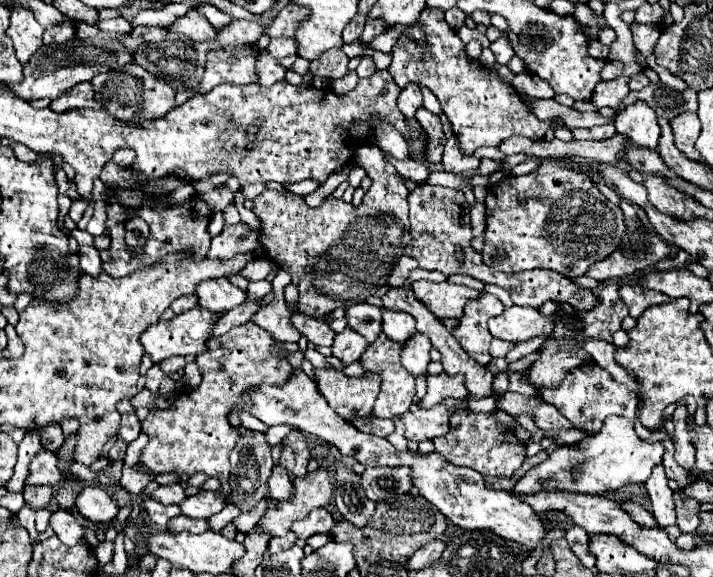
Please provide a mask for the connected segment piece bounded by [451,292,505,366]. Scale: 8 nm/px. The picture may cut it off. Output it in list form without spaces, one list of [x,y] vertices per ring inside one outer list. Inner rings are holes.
[[[482,292],[478,300],[466,303],[458,327],[451,332],[466,353],[482,366],[490,362],[492,336],[487,326],[488,318],[499,316],[504,309],[496,296]]]

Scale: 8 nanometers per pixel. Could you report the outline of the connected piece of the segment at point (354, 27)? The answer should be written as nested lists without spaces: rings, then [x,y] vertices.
[[[358,12],[356,18],[352,18],[352,22],[344,28],[342,32],[342,40],[344,42],[354,42],[360,38],[362,30],[364,30],[364,24],[366,24],[366,12]]]

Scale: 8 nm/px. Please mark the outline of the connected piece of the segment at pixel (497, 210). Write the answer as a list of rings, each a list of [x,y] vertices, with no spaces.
[[[544,162],[538,170],[526,176],[504,176],[494,186],[486,188],[486,234],[482,260],[486,266],[500,272],[522,272],[532,268],[556,270],[562,276],[574,280],[586,276],[594,262],[604,260],[616,246],[626,230],[624,214],[618,204],[612,204],[600,194],[588,174],[576,172],[558,162]]]

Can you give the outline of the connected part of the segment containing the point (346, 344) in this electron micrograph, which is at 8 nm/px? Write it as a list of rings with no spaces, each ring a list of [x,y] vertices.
[[[344,330],[340,334],[336,334],[334,344],[332,344],[332,356],[336,356],[344,366],[356,362],[364,350],[364,346],[368,346],[368,342],[364,342],[364,338],[360,338],[360,334],[356,334],[354,330]]]

